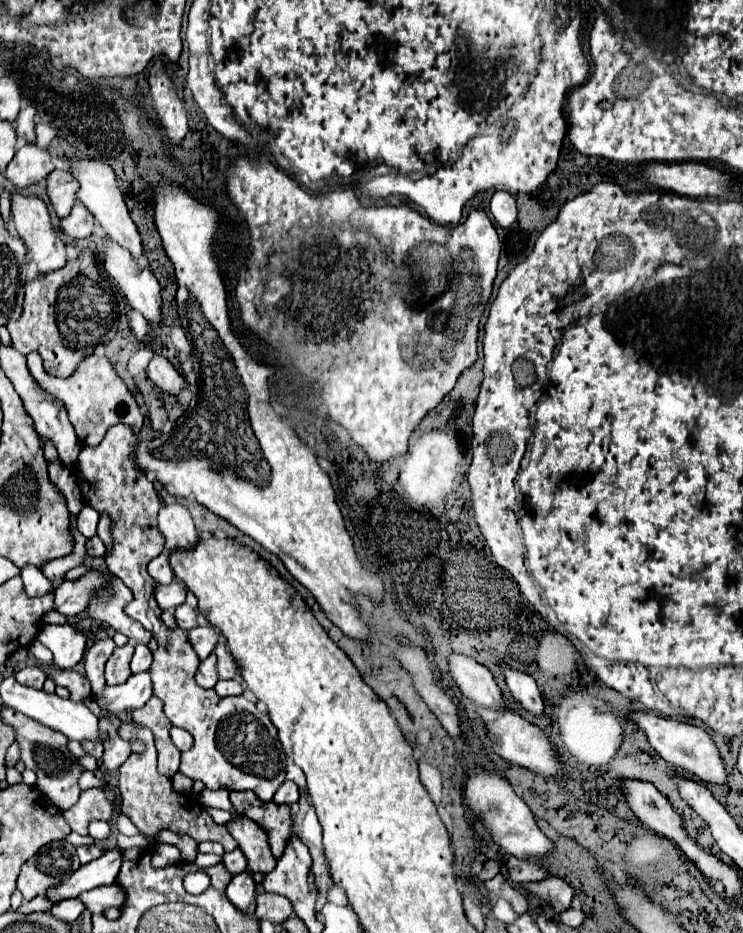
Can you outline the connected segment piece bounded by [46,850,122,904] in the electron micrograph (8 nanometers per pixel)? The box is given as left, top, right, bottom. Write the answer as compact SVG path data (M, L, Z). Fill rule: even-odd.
M108 850L104 852L104 856L82 864L64 884L58 884L56 888L50 888L46 892L46 898L52 904L58 904L60 900L68 900L68 898L76 898L80 892L98 888L102 884L114 884L116 874L120 870L122 864L122 856L118 850Z

